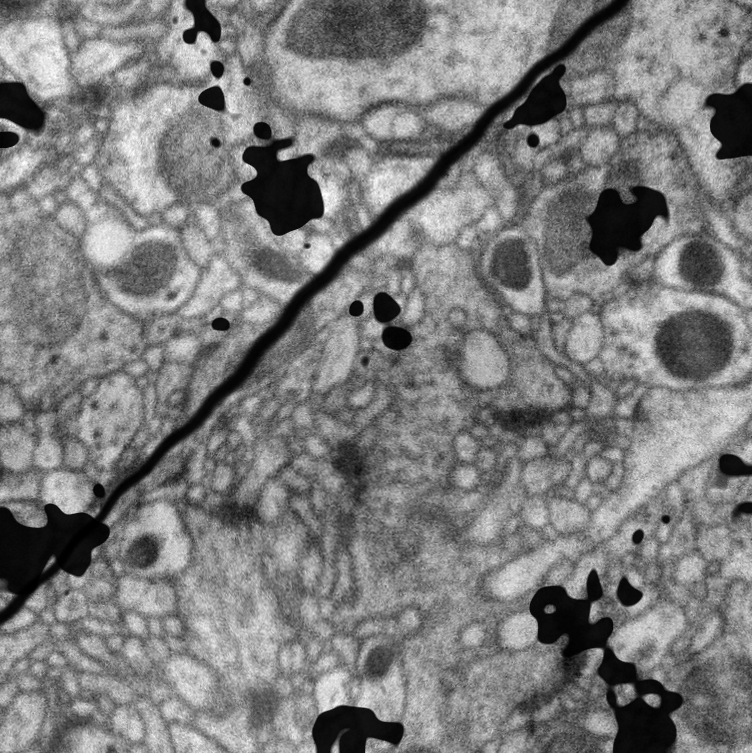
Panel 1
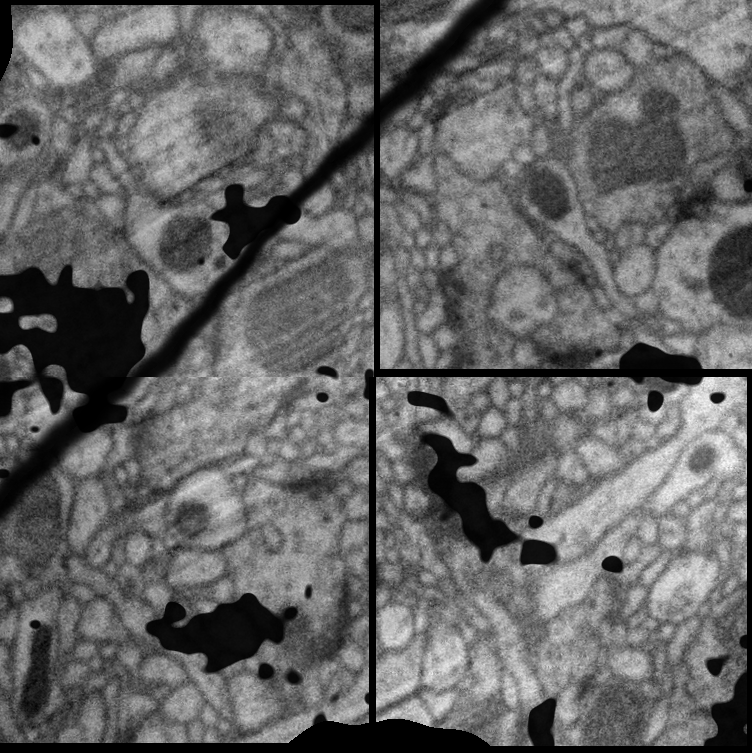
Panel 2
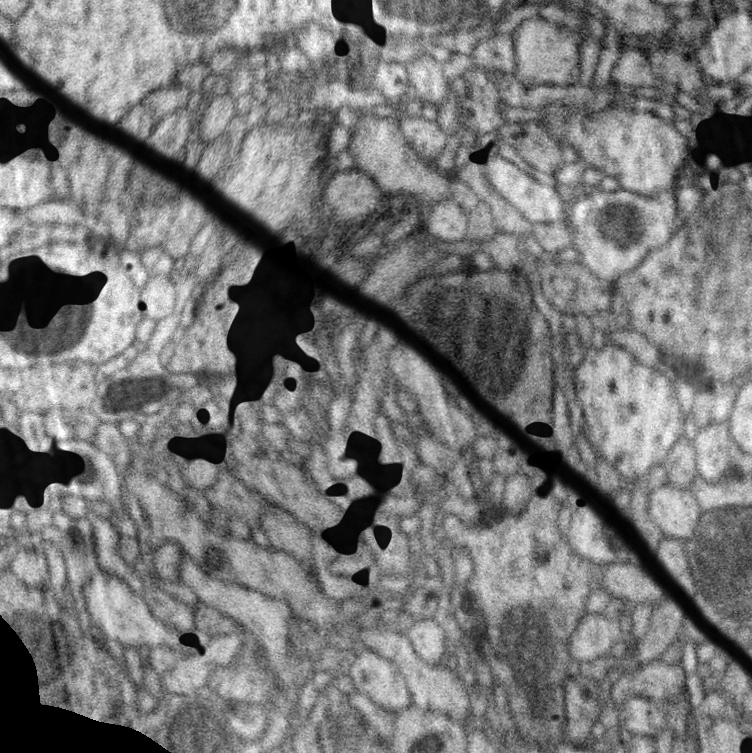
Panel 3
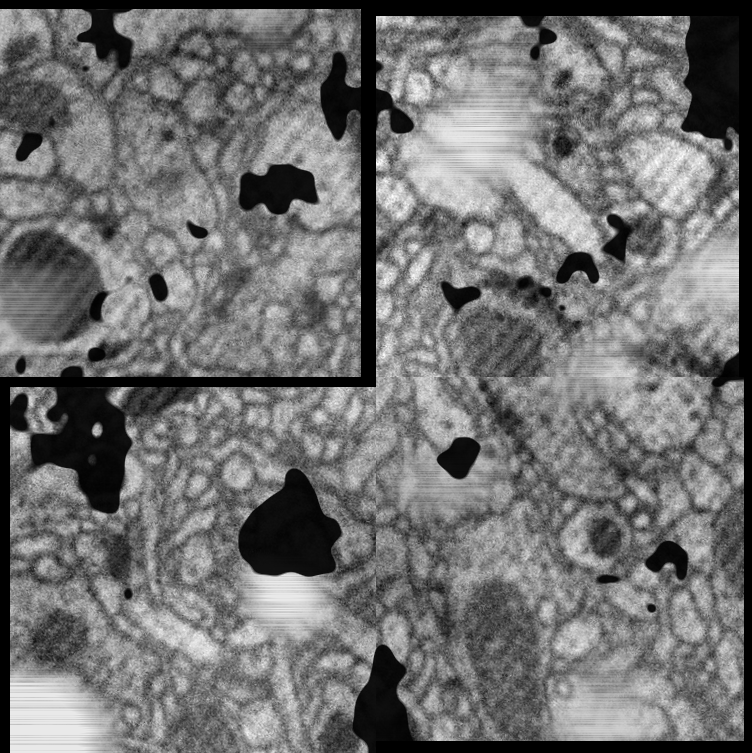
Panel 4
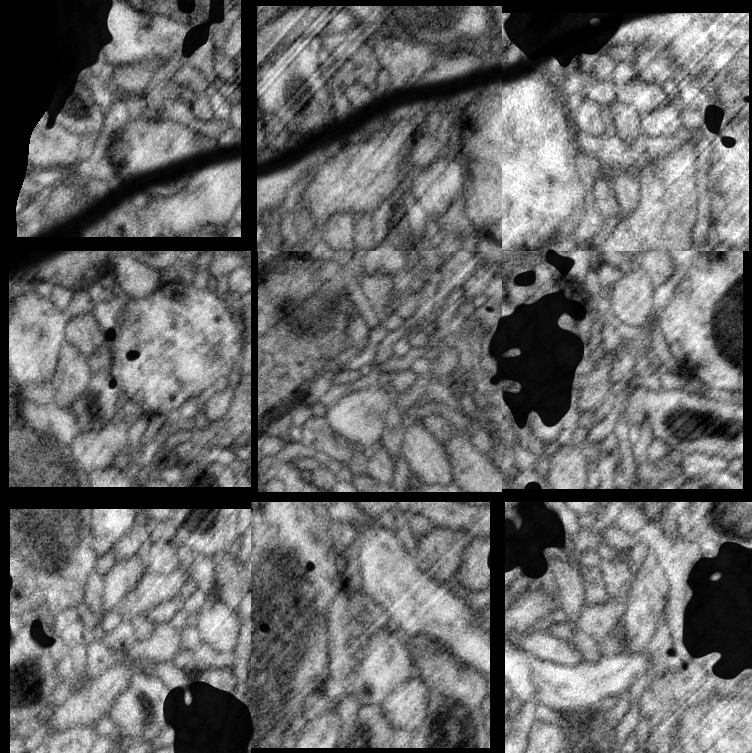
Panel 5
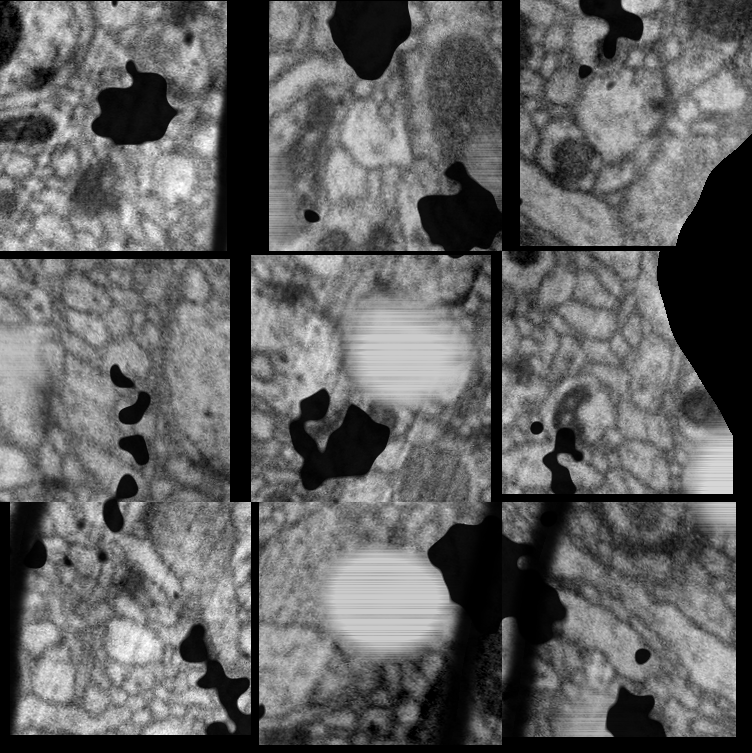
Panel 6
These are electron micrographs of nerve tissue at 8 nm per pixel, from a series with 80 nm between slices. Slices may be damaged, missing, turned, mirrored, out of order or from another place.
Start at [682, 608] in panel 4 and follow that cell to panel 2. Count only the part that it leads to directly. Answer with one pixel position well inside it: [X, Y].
[99, 622]

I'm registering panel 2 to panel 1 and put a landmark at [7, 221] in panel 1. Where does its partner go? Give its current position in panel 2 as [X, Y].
[42, 212]

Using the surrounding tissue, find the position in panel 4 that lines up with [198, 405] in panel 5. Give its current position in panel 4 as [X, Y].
[612, 449]

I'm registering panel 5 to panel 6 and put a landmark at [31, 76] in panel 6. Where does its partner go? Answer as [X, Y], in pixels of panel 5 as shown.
[706, 368]

